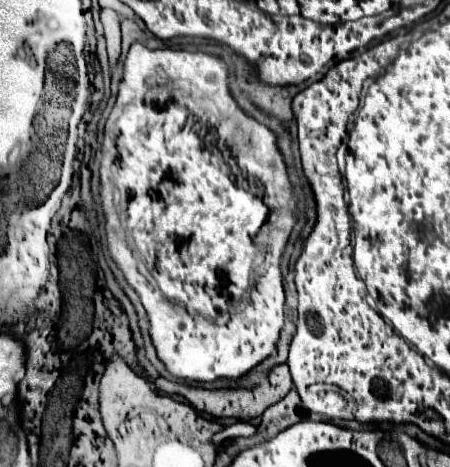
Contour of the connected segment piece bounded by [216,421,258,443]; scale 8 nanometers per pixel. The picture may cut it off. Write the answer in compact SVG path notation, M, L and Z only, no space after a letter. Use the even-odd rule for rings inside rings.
M238 421L238 423L226 427L224 431L220 431L216 435L216 443L222 443L228 437L252 437L252 435L256 435L256 431L258 431L256 425L252 425L248 421Z

